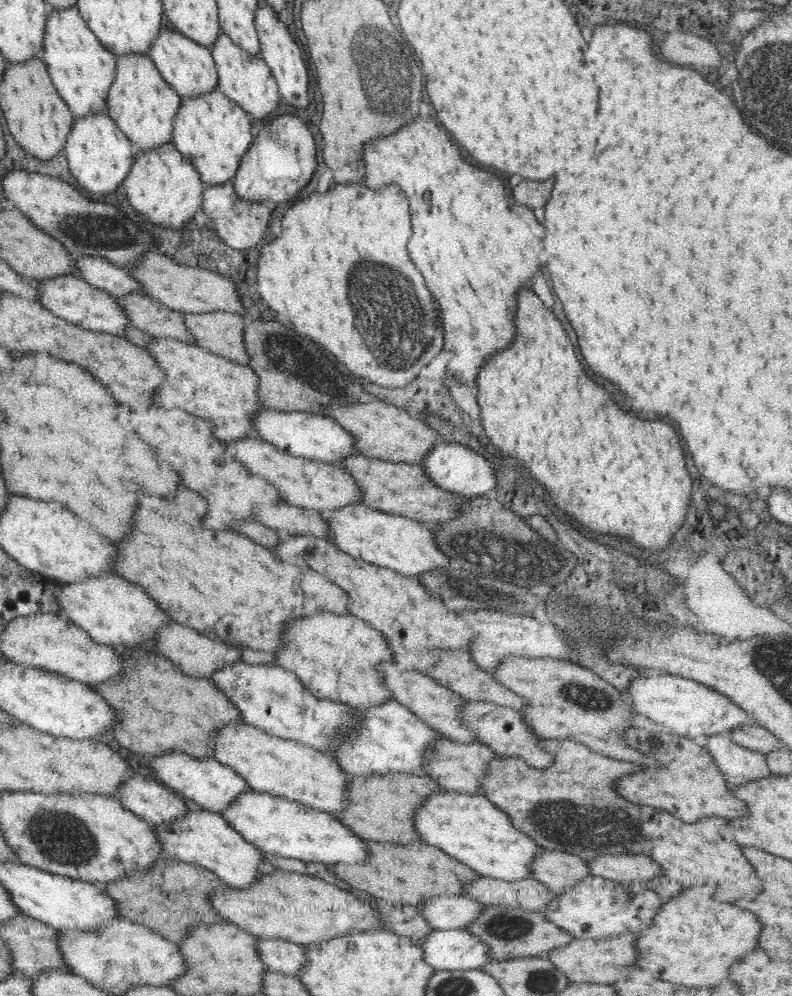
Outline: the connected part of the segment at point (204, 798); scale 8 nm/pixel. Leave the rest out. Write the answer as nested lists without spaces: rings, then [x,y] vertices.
[[[166,752],[162,756],[154,756],[151,767],[156,771],[159,782],[214,813],[222,813],[231,802],[250,789],[249,783],[242,775],[233,767],[218,762],[214,757],[192,758],[182,752]]]

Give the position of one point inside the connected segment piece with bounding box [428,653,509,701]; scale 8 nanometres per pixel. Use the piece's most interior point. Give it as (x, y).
(462, 675)

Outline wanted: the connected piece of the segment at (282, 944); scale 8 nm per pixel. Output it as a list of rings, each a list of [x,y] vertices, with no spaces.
[[[259,938],[258,954],[270,971],[298,976],[309,962],[304,945],[280,938]]]

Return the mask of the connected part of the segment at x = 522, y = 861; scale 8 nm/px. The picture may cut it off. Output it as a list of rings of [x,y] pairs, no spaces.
[[[438,788],[427,798],[414,816],[422,844],[438,846],[460,864],[472,868],[478,876],[500,880],[531,878],[530,865],[544,849],[531,836],[518,830],[511,818],[485,794],[468,794]]]

